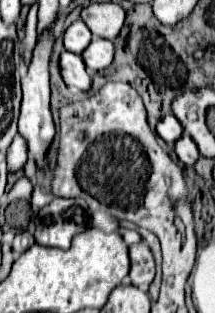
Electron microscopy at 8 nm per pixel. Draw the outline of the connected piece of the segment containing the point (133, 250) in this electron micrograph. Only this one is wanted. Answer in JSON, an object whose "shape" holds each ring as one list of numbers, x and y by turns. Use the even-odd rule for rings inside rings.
{"shape":[[142,241,130,245,130,261,132,267,128,273,128,281,136,287,146,289,154,279,154,257,150,247]]}

